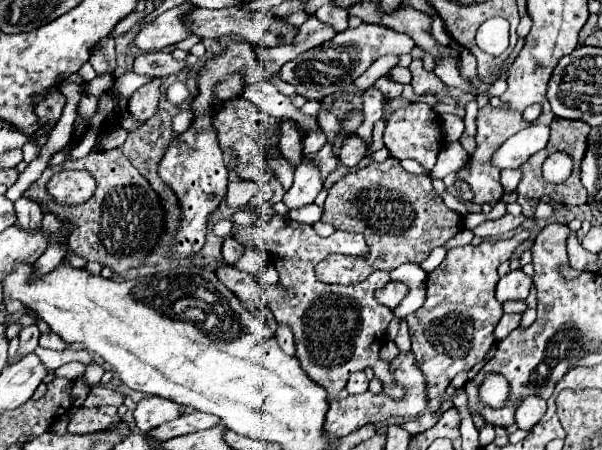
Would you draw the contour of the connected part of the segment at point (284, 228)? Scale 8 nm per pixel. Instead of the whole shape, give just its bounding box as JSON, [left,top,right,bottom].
[234,216,406,402]

